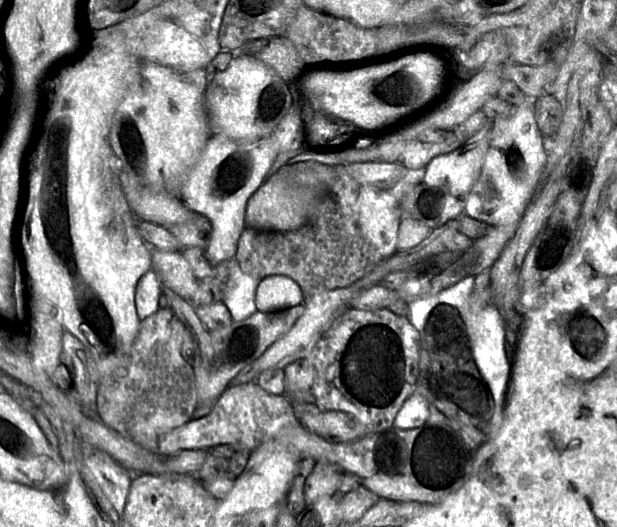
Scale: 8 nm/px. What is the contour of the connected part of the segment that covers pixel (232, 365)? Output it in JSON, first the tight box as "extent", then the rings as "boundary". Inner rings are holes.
{"extent":[161,283,305,404],"boundary":[[[162,283],[161,293],[168,299],[170,308],[196,339],[202,356],[202,363],[195,378],[198,403],[203,404],[218,398],[228,387],[231,379],[245,366],[258,359],[276,340],[287,333],[305,310],[304,304],[265,313],[256,311],[249,317],[232,321],[228,326],[208,332],[195,313],[195,306],[178,296],[167,285]]]}

